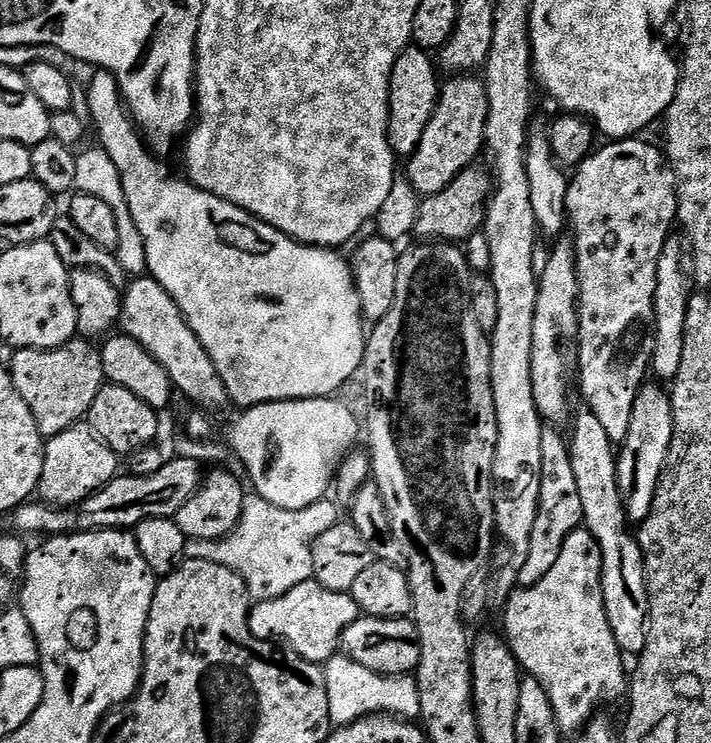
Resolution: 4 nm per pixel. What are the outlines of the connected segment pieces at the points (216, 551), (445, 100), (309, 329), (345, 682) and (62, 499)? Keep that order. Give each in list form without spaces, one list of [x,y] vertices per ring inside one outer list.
[[[249,495],[234,532],[221,540],[188,540],[184,554],[189,560],[218,562],[218,566],[234,570],[246,582],[248,595],[253,601],[273,600],[294,590],[294,586],[302,586],[302,582],[313,579],[312,544],[318,534],[326,534],[330,526],[338,523],[341,519],[339,510],[328,498],[302,510],[282,510],[266,502],[263,495]]]
[[[460,74],[443,85],[440,89],[440,100],[436,103],[434,114],[430,118],[430,126],[426,126],[426,134],[422,134],[422,142],[418,150],[407,161],[407,179],[412,181],[421,197],[433,196],[462,170],[471,168],[477,163],[476,156],[486,148],[484,135],[488,126],[488,85],[483,79],[475,80],[472,74]]]
[[[103,70],[93,71],[92,81],[88,84],[88,112],[90,124],[96,127],[96,136],[99,147],[110,154],[114,166],[118,166],[122,178],[122,190],[126,190],[126,202],[130,206],[130,214],[134,214],[134,226],[138,226],[138,234],[142,234],[142,242],[146,246],[146,262],[148,263],[147,275],[157,280],[174,298],[174,302],[182,310],[182,314],[188,319],[188,324],[194,330],[198,342],[210,354],[218,374],[222,378],[231,403],[244,404],[240,406],[267,406],[285,400],[319,400],[332,398],[336,391],[351,378],[361,371],[366,351],[366,321],[364,318],[364,305],[360,303],[360,290],[356,277],[352,271],[352,265],[347,259],[339,255],[339,251],[331,248],[317,248],[314,244],[302,244],[293,240],[284,232],[280,232],[274,226],[262,222],[257,216],[251,216],[246,210],[242,210],[237,204],[226,202],[209,192],[202,192],[195,184],[187,179],[172,176],[172,172],[159,160],[152,156],[152,152],[140,141],[141,133],[134,125],[134,121],[121,97],[120,87],[115,76]]]
[[[343,654],[330,657],[328,663],[323,665],[323,670],[333,725],[353,724],[365,716],[377,714],[391,714],[401,718],[420,716],[420,695],[408,676],[383,676],[374,670],[366,670],[366,666],[358,666],[358,662]]]
[[[78,423],[62,434],[47,437],[38,489],[39,499],[60,506],[82,503],[87,496],[93,496],[99,488],[116,479],[116,460],[117,452],[100,439],[87,423]]]

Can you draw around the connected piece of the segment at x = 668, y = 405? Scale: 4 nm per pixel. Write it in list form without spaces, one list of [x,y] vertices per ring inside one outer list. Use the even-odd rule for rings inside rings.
[[[645,383],[634,402],[634,414],[630,420],[630,434],[626,442],[619,445],[616,469],[618,470],[618,486],[624,499],[624,508],[628,512],[629,521],[643,522],[654,506],[654,494],[660,485],[660,477],[664,475],[664,466],[668,462],[668,451],[672,445],[674,434],[674,410],[672,397],[667,391],[659,388],[659,383]]]

